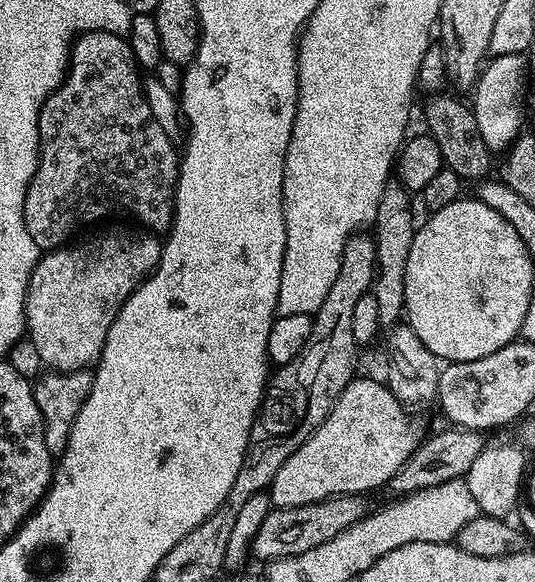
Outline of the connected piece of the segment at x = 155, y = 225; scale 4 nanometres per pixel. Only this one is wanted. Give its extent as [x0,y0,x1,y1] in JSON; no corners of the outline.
[25,30,181,252]

